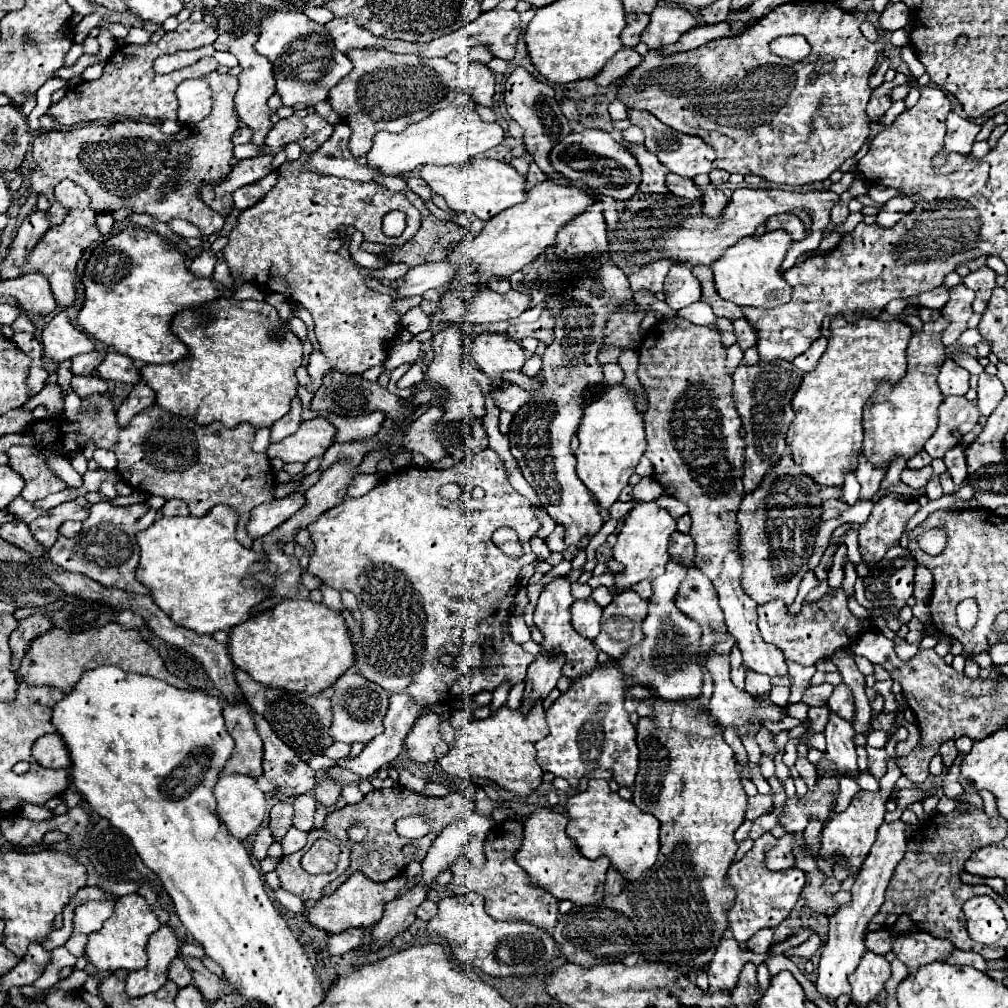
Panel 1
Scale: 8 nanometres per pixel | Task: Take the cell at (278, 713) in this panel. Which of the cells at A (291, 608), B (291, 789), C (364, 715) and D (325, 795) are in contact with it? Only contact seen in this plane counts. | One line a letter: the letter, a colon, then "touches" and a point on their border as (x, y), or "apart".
A: touches (292, 691)
B: touches (283, 740)
C: touches (331, 722)
D: apart

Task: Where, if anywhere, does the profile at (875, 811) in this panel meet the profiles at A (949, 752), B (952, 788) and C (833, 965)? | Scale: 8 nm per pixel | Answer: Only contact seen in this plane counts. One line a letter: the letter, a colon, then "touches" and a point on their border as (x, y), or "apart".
A: apart
B: apart
C: touches (870, 849)

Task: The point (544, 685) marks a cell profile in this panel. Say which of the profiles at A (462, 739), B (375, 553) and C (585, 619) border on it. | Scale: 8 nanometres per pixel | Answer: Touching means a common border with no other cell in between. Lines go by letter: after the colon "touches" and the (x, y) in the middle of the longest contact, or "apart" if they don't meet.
A: touches (535, 703)
B: touches (527, 668)
C: apart

